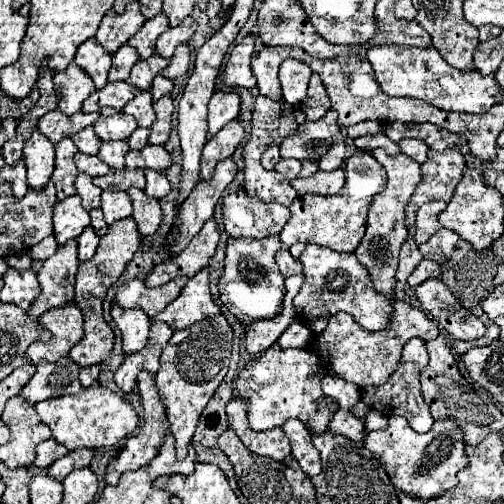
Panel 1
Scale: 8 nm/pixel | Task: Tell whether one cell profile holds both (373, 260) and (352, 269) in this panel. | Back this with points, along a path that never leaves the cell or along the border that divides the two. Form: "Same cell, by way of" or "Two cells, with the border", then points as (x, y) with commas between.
Two cells, with the border (354, 253), (356, 258), (365, 266), (365, 269), (368, 269), (374, 283), (374, 288), (382, 294), (394, 294)

